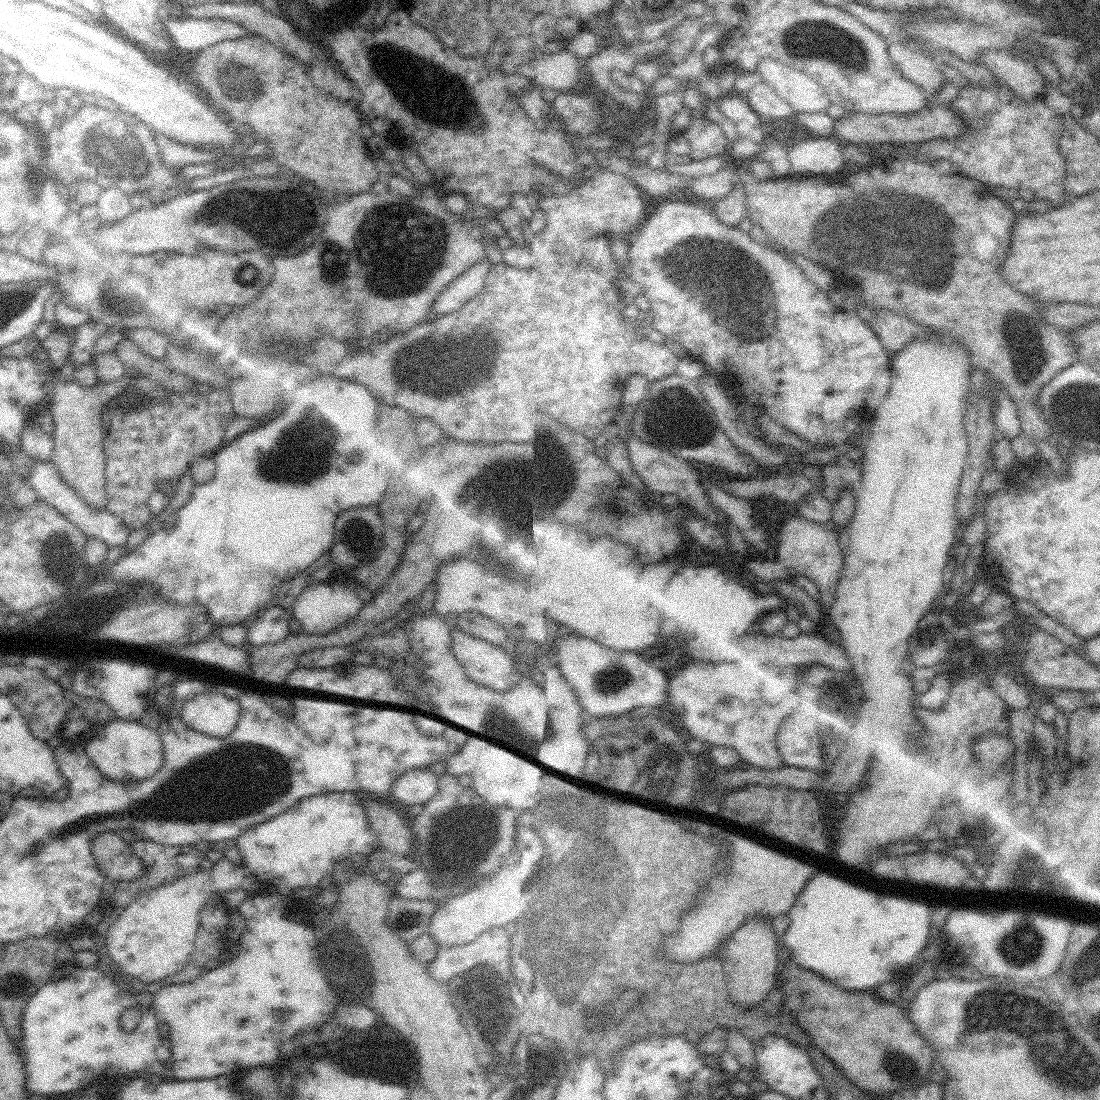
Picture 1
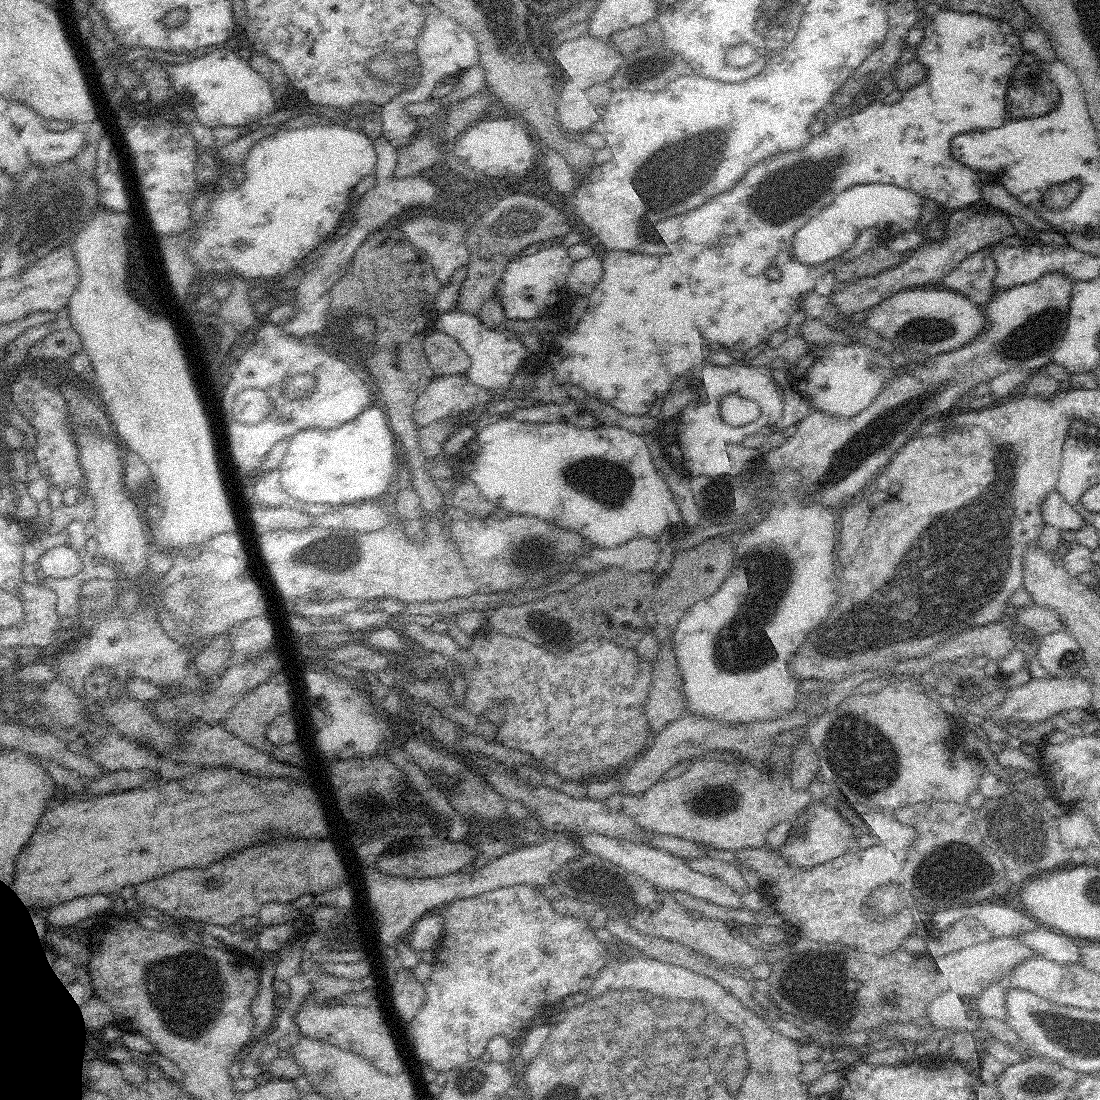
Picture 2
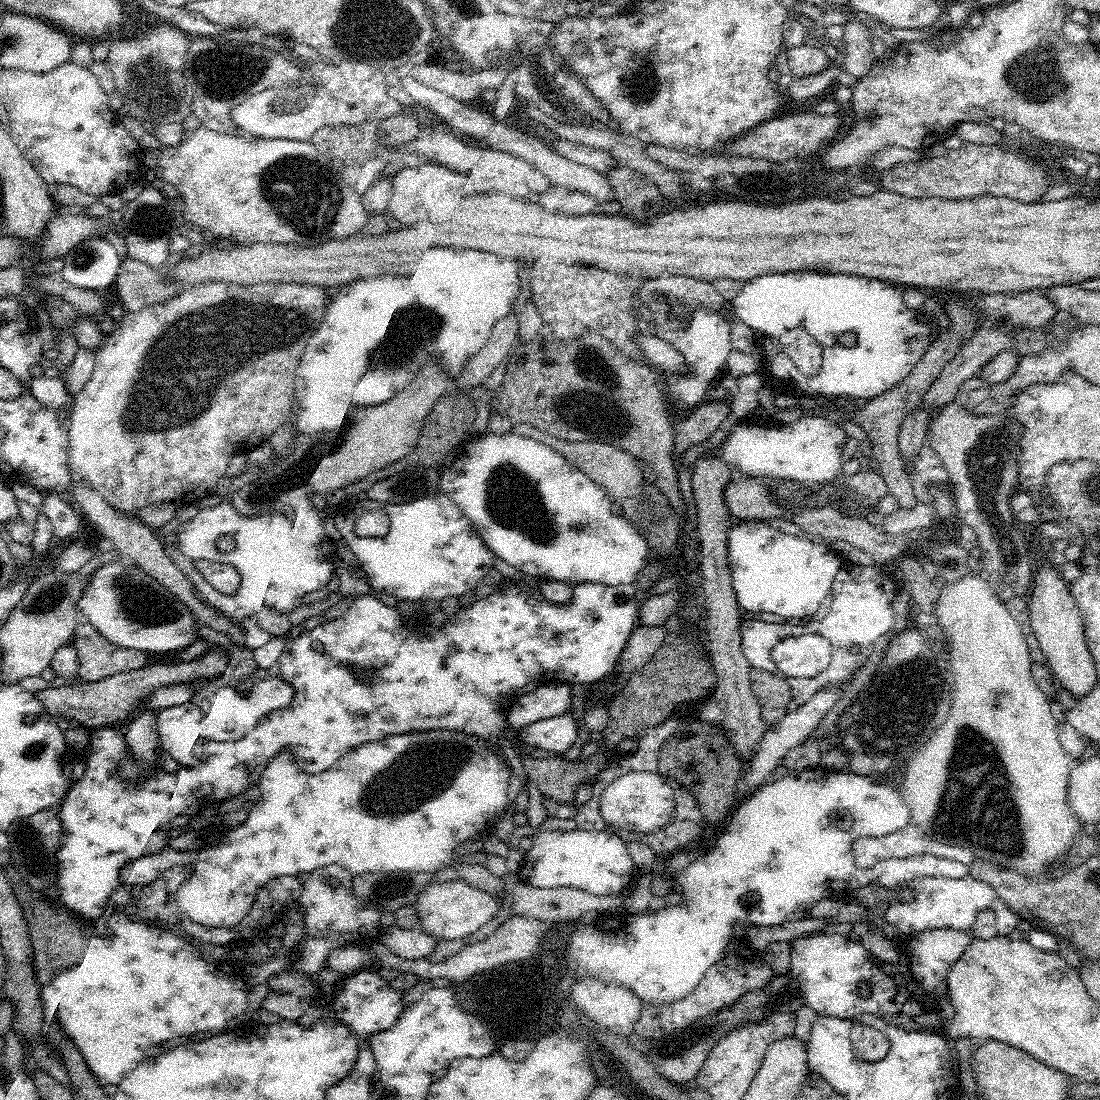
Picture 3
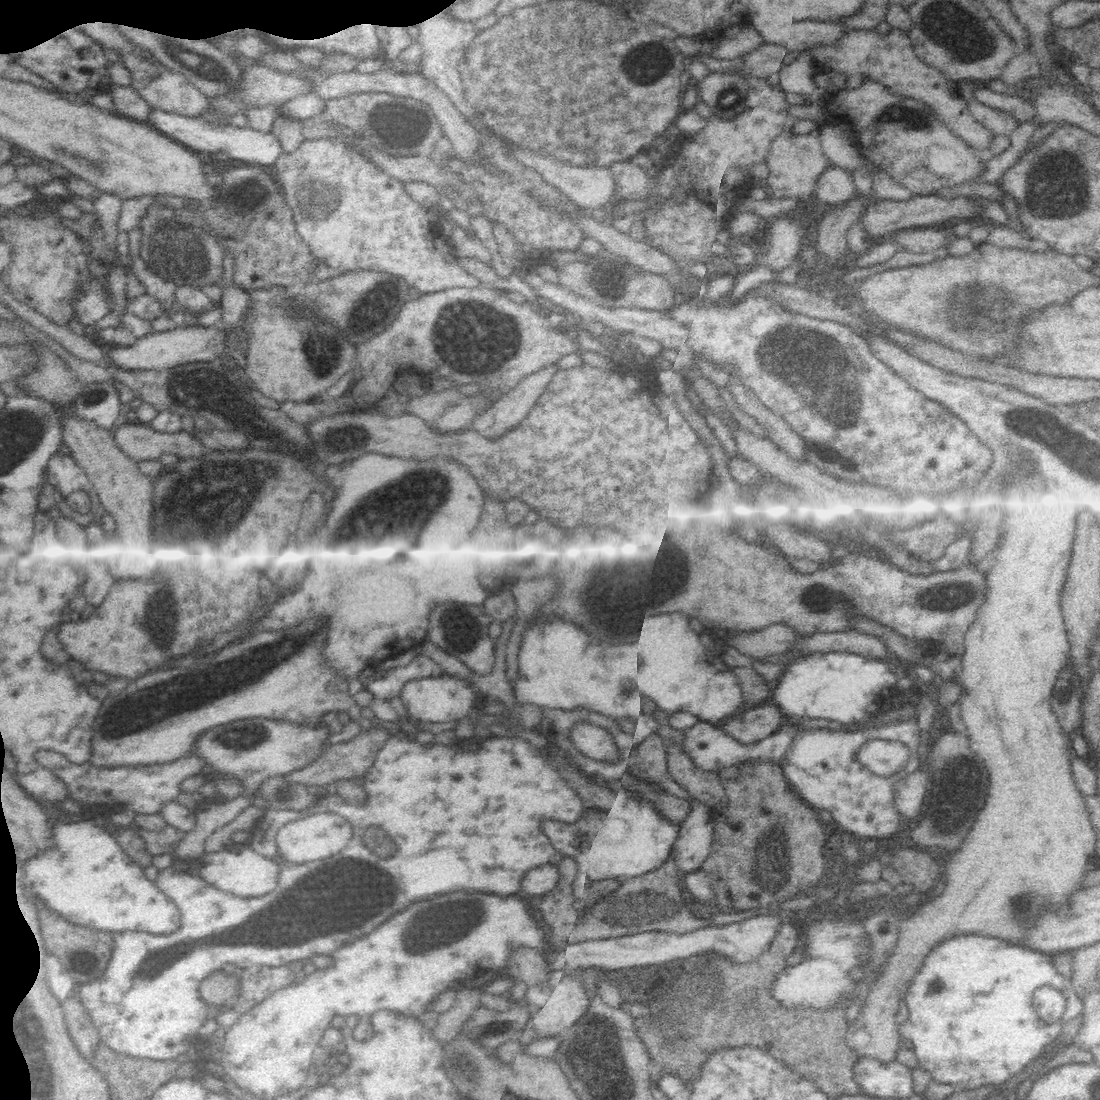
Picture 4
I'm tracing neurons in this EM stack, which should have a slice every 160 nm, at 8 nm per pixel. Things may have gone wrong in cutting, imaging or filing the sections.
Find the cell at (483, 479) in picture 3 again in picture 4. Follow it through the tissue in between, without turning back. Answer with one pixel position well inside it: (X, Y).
(560, 667)

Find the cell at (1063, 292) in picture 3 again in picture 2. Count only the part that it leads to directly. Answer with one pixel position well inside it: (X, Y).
(45, 745)

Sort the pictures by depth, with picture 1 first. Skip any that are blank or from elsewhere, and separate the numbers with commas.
1, 4, 2, 3

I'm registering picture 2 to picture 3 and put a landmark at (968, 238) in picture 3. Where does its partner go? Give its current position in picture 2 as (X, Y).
(244, 816)

